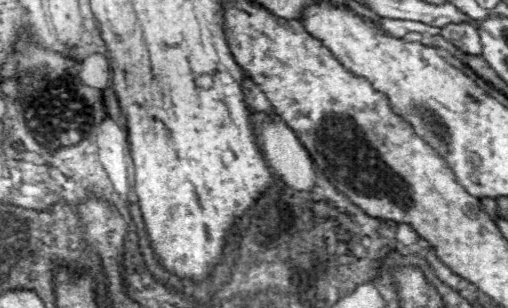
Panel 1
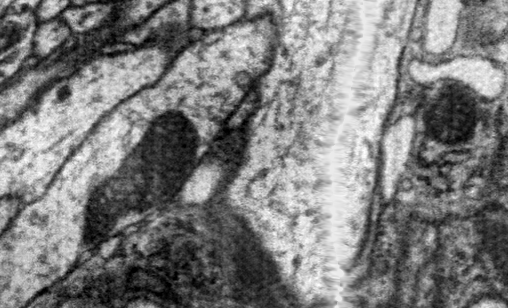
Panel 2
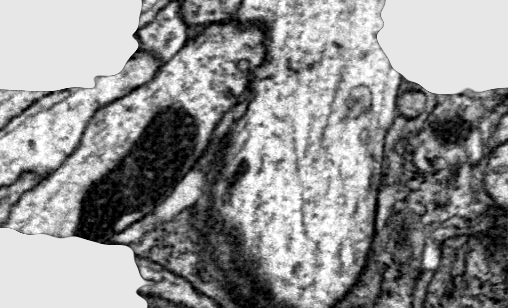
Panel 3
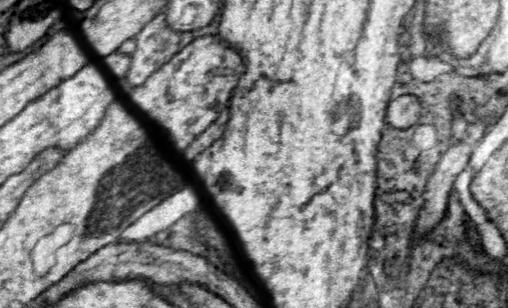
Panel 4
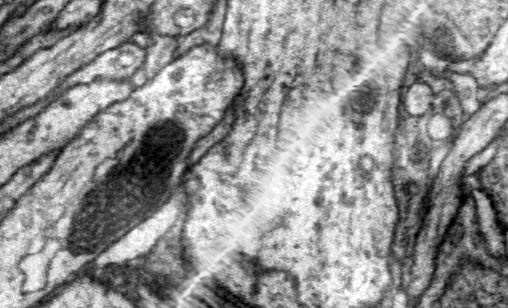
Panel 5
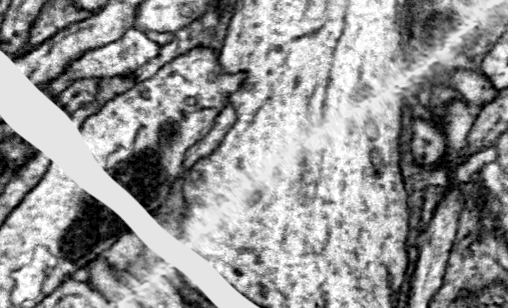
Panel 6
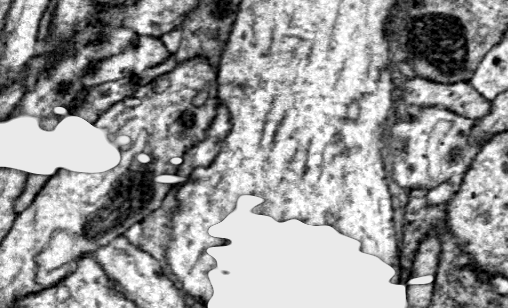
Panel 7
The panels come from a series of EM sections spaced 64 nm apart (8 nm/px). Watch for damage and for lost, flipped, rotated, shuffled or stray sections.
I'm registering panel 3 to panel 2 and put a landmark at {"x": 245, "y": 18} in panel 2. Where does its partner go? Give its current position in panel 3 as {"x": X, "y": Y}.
{"x": 246, "y": 11}

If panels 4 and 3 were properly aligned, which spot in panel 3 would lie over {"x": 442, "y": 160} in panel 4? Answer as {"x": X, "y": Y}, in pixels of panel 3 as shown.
{"x": 449, "y": 154}

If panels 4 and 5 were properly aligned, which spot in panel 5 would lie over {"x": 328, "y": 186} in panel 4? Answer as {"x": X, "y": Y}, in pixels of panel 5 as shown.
{"x": 344, "y": 171}

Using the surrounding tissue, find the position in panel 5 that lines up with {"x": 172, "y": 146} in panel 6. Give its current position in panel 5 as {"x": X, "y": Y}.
{"x": 167, "y": 154}

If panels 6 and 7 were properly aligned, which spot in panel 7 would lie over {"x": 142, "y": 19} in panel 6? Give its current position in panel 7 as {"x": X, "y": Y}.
{"x": 144, "y": 19}

